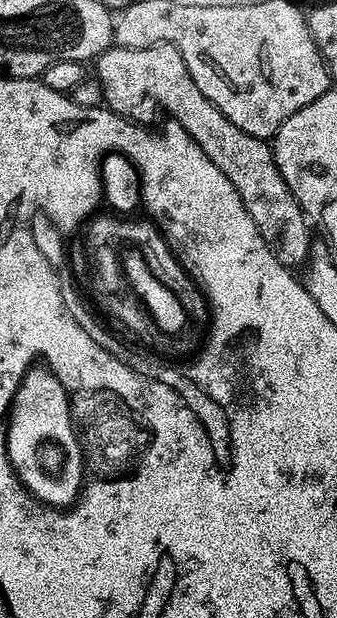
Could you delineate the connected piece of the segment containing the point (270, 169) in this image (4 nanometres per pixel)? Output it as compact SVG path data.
M156 42L147 48L127 48L114 44L96 58L95 66L95 77L101 86L104 105L108 109L114 114L129 116L144 98L158 102L169 113L168 117L179 123L183 132L187 132L187 136L191 136L191 140L195 140L195 144L203 148L207 160L211 160L211 164L215 164L215 168L219 168L219 172L223 172L223 176L227 176L227 180L235 184L235 192L239 192L239 200L243 200L243 208L247 208L251 220L255 220L255 228L259 228L263 240L267 240L269 246L275 242L293 242L293 206L297 201L275 164L272 145L267 144L264 138L256 138L235 128L235 124L231 124L231 120L227 120L227 116L223 116L223 112L219 112L219 108L215 108L215 104L211 104L207 96L203 96L203 92L199 92L195 80L191 80L191 72L187 72L187 64L183 64L179 48L175 48L170 42Z

